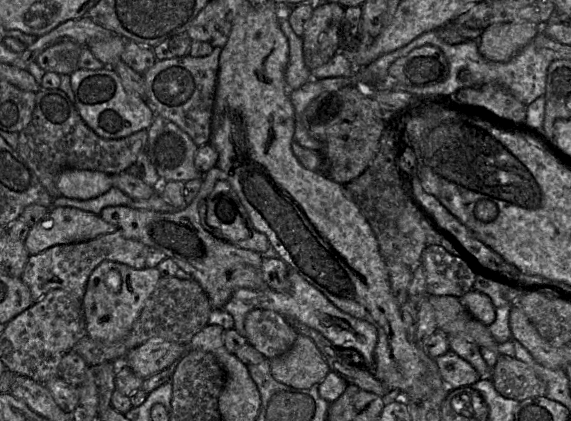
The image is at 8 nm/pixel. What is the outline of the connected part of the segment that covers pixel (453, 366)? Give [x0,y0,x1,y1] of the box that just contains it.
[435,350,481,389]

